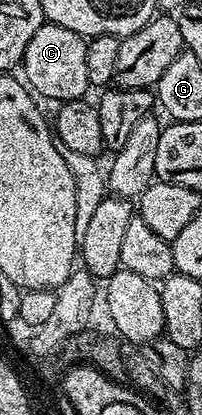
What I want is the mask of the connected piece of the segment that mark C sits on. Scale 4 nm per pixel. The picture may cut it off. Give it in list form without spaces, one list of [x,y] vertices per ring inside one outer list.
[[[45,21],[41,29],[33,33],[33,38],[23,54],[21,72],[23,71],[22,78],[26,86],[36,96],[44,95],[47,99],[56,99],[56,104],[59,105],[83,99],[91,87],[85,62],[86,48],[87,39],[84,36],[73,33],[73,29],[65,29],[65,25]]]

